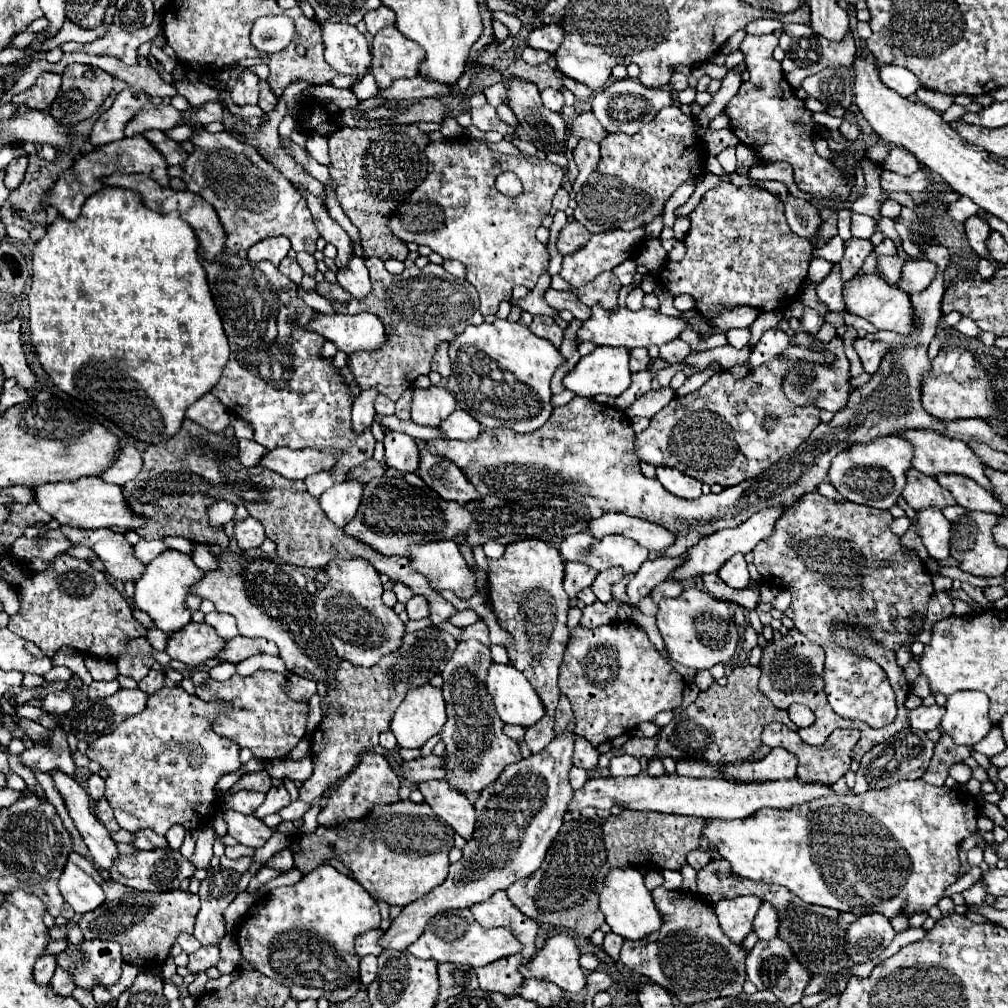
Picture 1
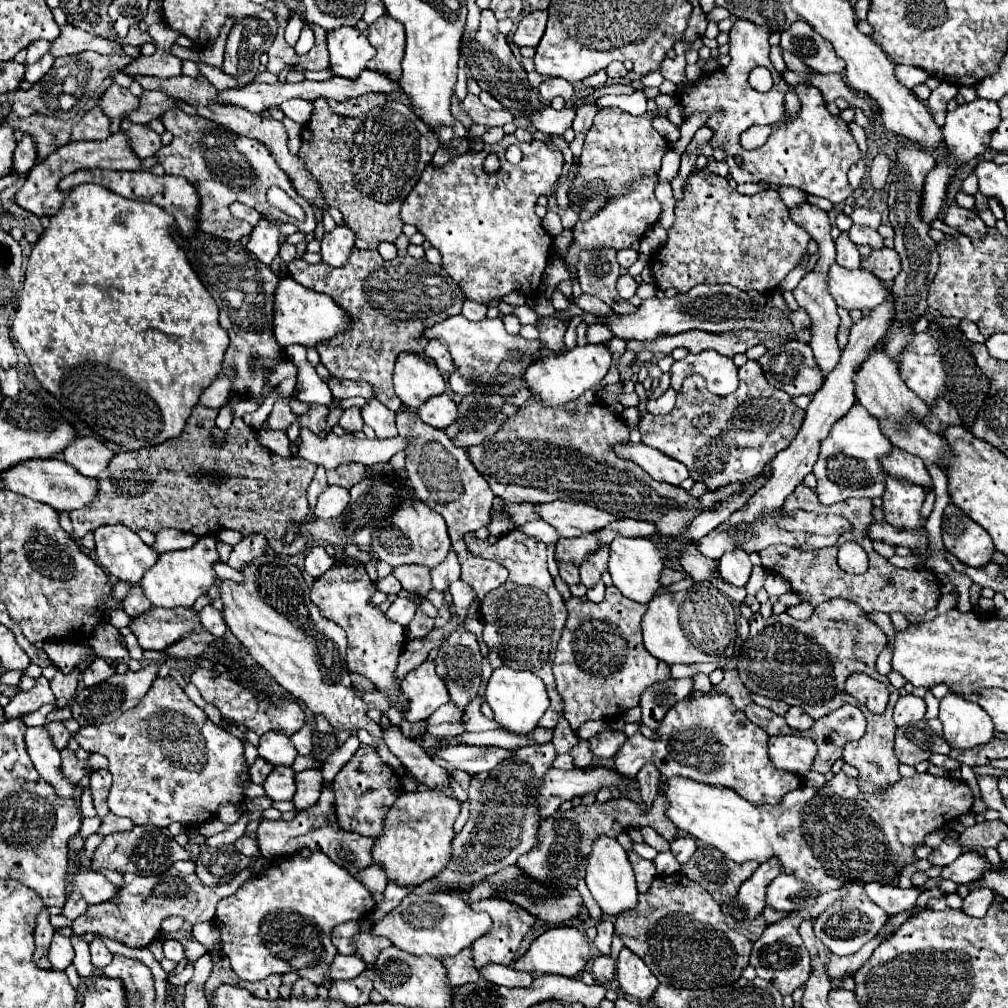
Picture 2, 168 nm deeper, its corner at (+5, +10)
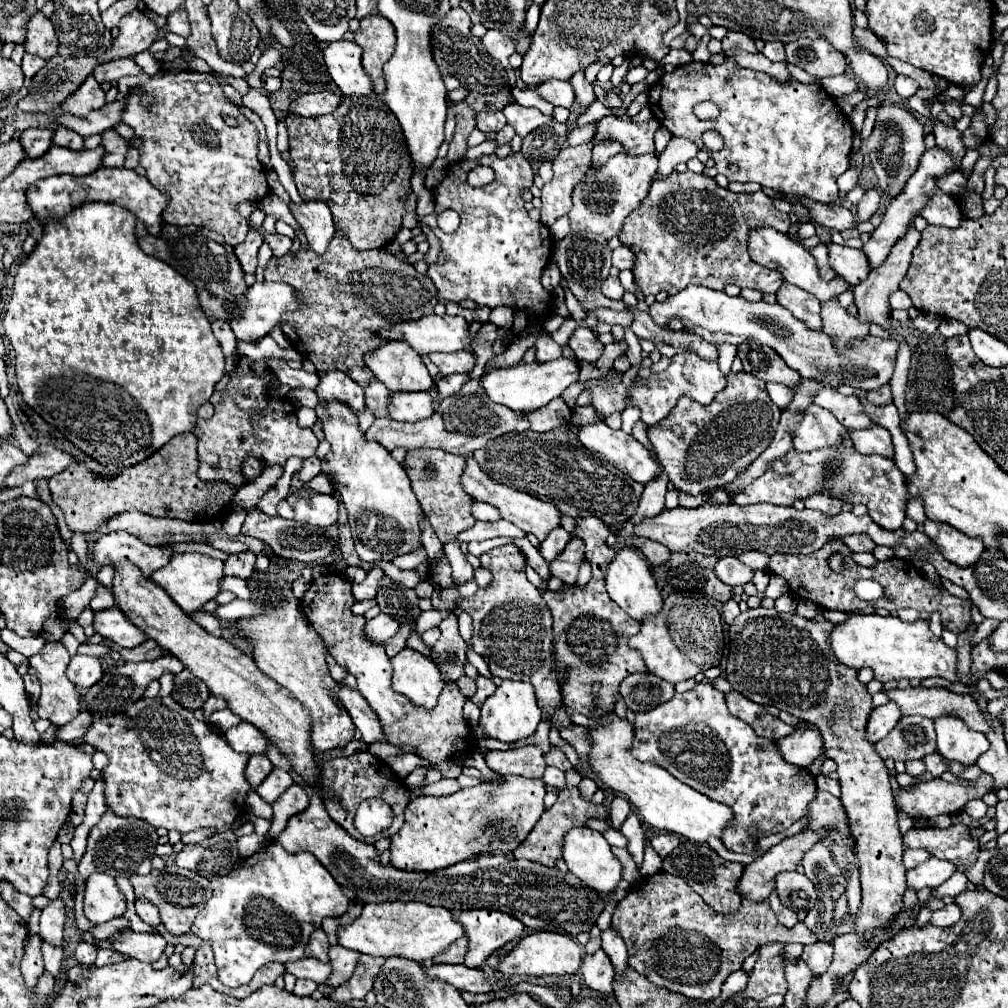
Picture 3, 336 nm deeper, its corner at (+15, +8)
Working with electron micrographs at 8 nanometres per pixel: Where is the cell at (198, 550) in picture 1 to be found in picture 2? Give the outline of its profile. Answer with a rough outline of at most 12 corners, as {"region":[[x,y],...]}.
{"region":[[224,562],[214,564],[218,578],[242,582],[244,576]]}

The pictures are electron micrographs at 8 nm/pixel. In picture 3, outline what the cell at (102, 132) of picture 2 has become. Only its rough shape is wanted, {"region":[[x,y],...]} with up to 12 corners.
{"region":[[60,126],[52,144],[82,150],[84,138],[74,130]]}

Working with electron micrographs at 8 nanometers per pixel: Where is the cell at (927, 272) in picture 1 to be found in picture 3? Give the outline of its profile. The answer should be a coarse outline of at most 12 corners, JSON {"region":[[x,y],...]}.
{"region":[[828,244],[830,266],[852,286],[868,278],[864,250]]}

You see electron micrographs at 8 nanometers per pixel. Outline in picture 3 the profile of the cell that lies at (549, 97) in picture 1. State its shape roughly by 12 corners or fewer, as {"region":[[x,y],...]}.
{"region":[[542,82],[534,88],[554,106],[572,108],[570,82]]}

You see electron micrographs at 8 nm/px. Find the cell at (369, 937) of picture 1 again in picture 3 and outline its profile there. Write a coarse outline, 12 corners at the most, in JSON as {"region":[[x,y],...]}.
{"region":[[312,932],[308,956],[330,962],[326,932]]}

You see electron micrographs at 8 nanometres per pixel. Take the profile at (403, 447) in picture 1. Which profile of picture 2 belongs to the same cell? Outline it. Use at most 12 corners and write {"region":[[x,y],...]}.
{"region":[[370,398],[362,420],[378,438],[398,436],[394,412]]}

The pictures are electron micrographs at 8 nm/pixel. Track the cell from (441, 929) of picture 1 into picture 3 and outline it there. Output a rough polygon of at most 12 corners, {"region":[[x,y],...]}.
{"region":[[366,904],[338,944],[426,962],[466,936],[450,910]]}

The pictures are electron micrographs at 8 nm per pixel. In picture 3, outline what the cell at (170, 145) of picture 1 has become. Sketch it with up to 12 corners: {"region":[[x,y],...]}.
{"region":[[114,128],[102,134],[106,168],[124,166],[128,140]]}

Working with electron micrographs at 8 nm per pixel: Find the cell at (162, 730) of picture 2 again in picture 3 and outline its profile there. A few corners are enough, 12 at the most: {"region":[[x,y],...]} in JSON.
{"region":[[172,696],[82,740],[116,816],[186,834],[244,812],[250,756]]}

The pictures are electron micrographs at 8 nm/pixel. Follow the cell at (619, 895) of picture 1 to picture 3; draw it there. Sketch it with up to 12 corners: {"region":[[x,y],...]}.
{"region":[[572,828],[564,862],[588,888],[608,898],[622,864],[606,838]]}

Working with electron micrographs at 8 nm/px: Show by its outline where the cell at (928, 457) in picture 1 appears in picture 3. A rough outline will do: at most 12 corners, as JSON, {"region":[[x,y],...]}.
{"region":[[836,298],[822,302],[822,330],[838,354],[868,336],[868,324],[852,318]]}

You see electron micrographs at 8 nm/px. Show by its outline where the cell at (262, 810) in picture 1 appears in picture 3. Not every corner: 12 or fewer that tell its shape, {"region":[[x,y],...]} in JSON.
{"region":[[274,770],[256,788],[268,804],[294,782],[288,772]]}

